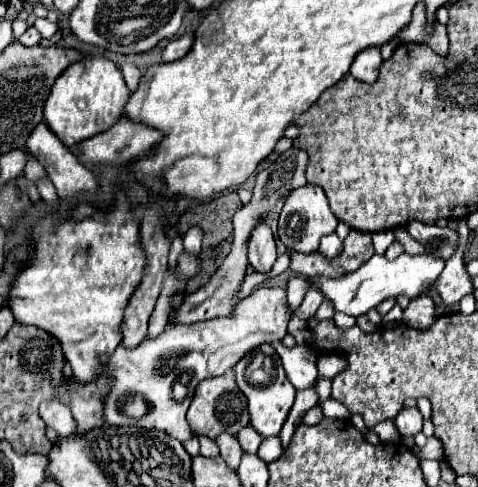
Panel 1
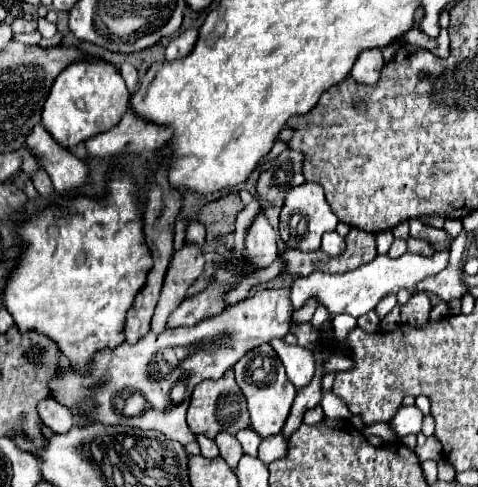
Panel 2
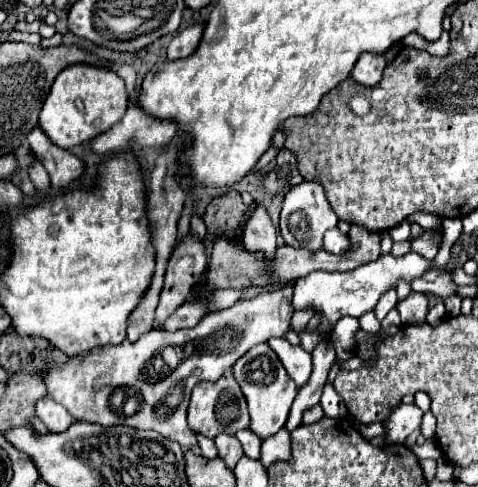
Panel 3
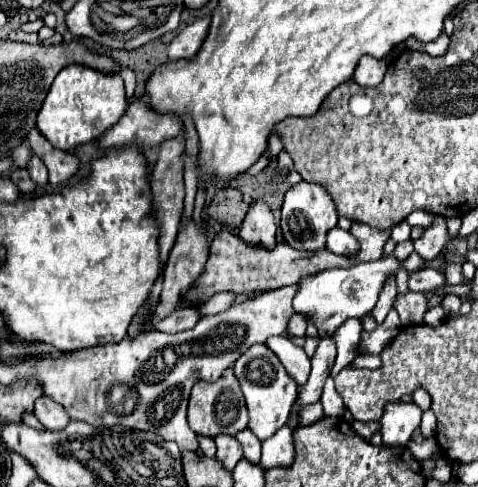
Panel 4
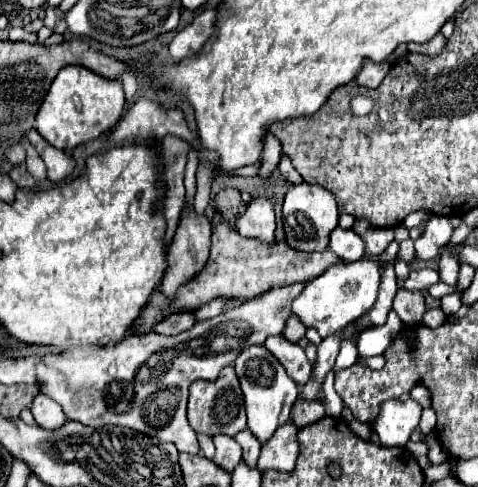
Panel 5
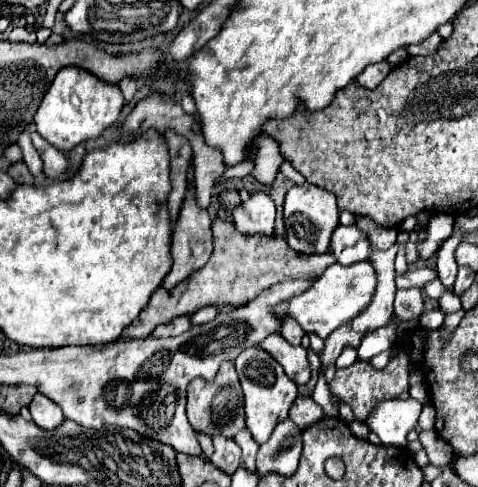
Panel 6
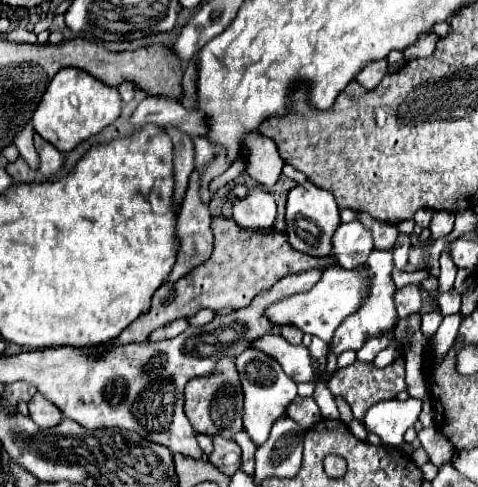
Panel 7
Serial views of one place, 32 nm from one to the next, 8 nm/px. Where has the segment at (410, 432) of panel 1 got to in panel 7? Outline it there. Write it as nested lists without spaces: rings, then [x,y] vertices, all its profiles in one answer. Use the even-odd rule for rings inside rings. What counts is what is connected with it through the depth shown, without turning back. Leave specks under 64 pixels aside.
[[[384,400],[374,404],[364,416],[364,428],[382,438],[386,446],[400,446],[404,442],[404,432],[416,424],[422,408],[422,400]]]

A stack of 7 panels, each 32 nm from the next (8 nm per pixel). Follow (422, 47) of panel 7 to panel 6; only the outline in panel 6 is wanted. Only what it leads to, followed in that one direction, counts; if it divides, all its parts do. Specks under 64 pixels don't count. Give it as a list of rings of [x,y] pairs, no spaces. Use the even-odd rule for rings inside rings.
[[[435,32],[433,35],[425,39],[419,44],[412,44],[407,47],[408,56],[434,56],[438,52],[443,38]]]

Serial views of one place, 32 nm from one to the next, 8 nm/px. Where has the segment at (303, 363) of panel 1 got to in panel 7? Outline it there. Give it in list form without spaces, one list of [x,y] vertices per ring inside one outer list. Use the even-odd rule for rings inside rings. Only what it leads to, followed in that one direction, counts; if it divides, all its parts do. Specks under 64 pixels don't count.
[[[268,332],[266,336],[260,336],[252,344],[252,348],[260,350],[260,352],[266,352],[274,360],[278,360],[280,366],[284,368],[284,372],[292,380],[296,380],[296,384],[300,384],[300,382],[312,382],[316,378],[316,370],[314,370],[312,358],[310,358],[308,348],[304,344],[292,346],[282,336]]]

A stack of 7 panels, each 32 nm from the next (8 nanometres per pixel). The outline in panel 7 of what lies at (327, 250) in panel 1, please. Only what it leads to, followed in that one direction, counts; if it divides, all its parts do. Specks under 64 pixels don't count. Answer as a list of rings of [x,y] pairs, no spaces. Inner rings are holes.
[[[358,218],[352,222],[340,224],[334,234],[334,252],[342,268],[356,270],[366,262],[370,252],[374,250],[374,240],[370,230],[366,230]]]

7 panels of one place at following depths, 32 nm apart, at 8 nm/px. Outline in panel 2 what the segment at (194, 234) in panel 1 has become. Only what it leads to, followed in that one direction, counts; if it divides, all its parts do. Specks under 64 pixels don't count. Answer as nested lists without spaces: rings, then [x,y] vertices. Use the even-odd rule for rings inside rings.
[[[192,220],[191,224],[187,228],[187,234],[184,242],[186,244],[192,244],[200,246],[200,241],[203,239],[203,225],[196,220]]]

